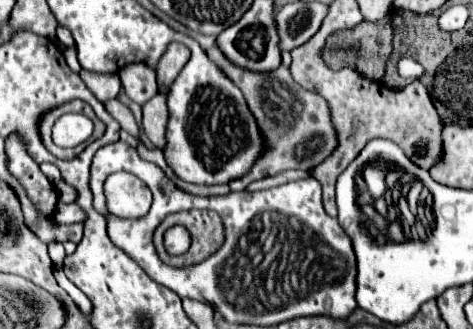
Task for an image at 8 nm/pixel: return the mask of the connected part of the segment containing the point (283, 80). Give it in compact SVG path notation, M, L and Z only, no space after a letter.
M194 33L194 39L200 43L202 49L208 49L206 51L208 57L244 93L244 99L246 99L246 103L258 123L258 131L264 139L264 153L256 159L252 169L244 177L238 177L230 183L230 191L244 191L248 183L268 177L268 175L282 173L286 169L310 169L310 167L318 165L320 161L324 161L334 151L336 135L334 135L334 127L330 121L330 111L328 111L326 101L322 97L318 97L316 93L310 93L310 91L302 89L298 83L294 83L294 79L290 77L290 71L286 67L278 67L276 71L270 71L270 73L252 73L252 71L232 65L222 55L222 51L214 45L216 37Z

